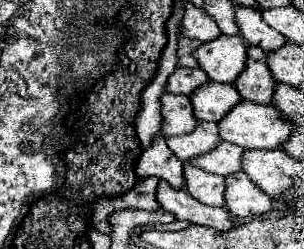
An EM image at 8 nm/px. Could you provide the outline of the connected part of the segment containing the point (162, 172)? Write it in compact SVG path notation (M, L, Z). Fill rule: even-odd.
M156 134L152 138L152 144L138 158L138 164L136 164L134 172L140 178L148 178L148 176L164 178L172 188L178 188L178 190L184 186L182 162L166 146L166 140L164 140L162 134Z

